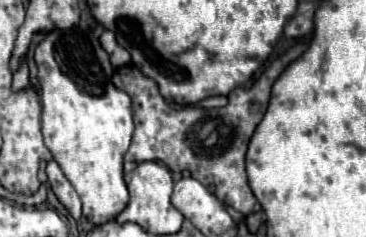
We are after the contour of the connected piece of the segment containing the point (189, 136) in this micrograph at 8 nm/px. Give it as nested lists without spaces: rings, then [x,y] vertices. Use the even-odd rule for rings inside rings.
[[[290,53],[272,61],[258,83],[250,89],[234,89],[228,95],[228,105],[220,109],[202,109],[202,107],[184,107],[182,111],[170,109],[168,103],[162,99],[160,89],[154,79],[140,73],[136,65],[124,65],[114,71],[112,83],[126,91],[132,97],[132,113],[134,113],[134,137],[132,145],[126,153],[126,161],[142,163],[142,161],[162,161],[170,171],[180,173],[188,169],[194,179],[202,181],[204,185],[216,185],[216,196],[226,205],[236,211],[249,215],[261,209],[256,201],[252,189],[248,187],[244,157],[248,149],[248,141],[264,115],[264,107],[270,99],[270,89],[280,71],[290,63]],[[252,103],[260,103],[258,111],[252,111]]]

